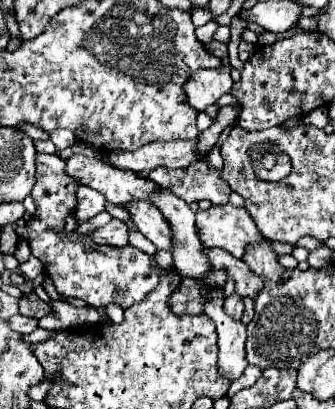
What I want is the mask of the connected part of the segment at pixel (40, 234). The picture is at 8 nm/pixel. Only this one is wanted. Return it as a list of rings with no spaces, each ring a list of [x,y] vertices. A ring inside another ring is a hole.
[[[38,154],[36,184],[32,190],[36,214],[22,228],[16,228],[20,242],[26,242],[30,246],[32,256],[36,256],[44,264],[44,270],[52,278],[56,290],[66,298],[80,298],[94,308],[118,304],[124,310],[134,306],[134,302],[142,302],[142,298],[146,298],[146,294],[150,294],[150,290],[158,286],[158,262],[134,246],[96,246],[96,242],[92,242],[92,232],[72,232],[72,236],[66,234],[66,218],[76,210],[76,190],[80,182],[70,178],[64,168],[66,162],[60,156]]]

